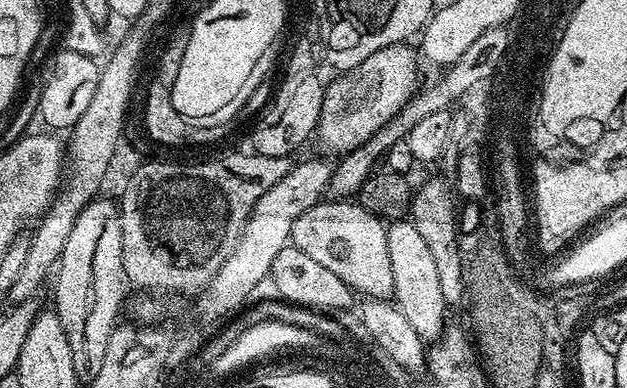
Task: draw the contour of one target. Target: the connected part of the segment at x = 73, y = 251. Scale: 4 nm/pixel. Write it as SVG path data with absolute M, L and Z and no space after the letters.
M109 198L92 200L89 205L75 218L75 227L67 238L67 246L63 246L63 254L55 269L53 284L53 304L59 322L63 324L63 334L67 334L67 342L75 346L81 340L81 330L87 328L91 314L97 314L97 292L95 292L95 276L93 264L99 240L107 228L111 218L111 205L114 203Z

